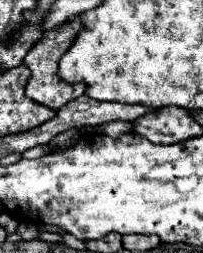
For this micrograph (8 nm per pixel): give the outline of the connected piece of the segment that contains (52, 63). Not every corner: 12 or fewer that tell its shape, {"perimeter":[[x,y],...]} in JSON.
{"perimeter":[[79,18],[47,30],[27,52],[25,96],[51,110],[85,93],[65,84],[59,60],[75,40]]}

